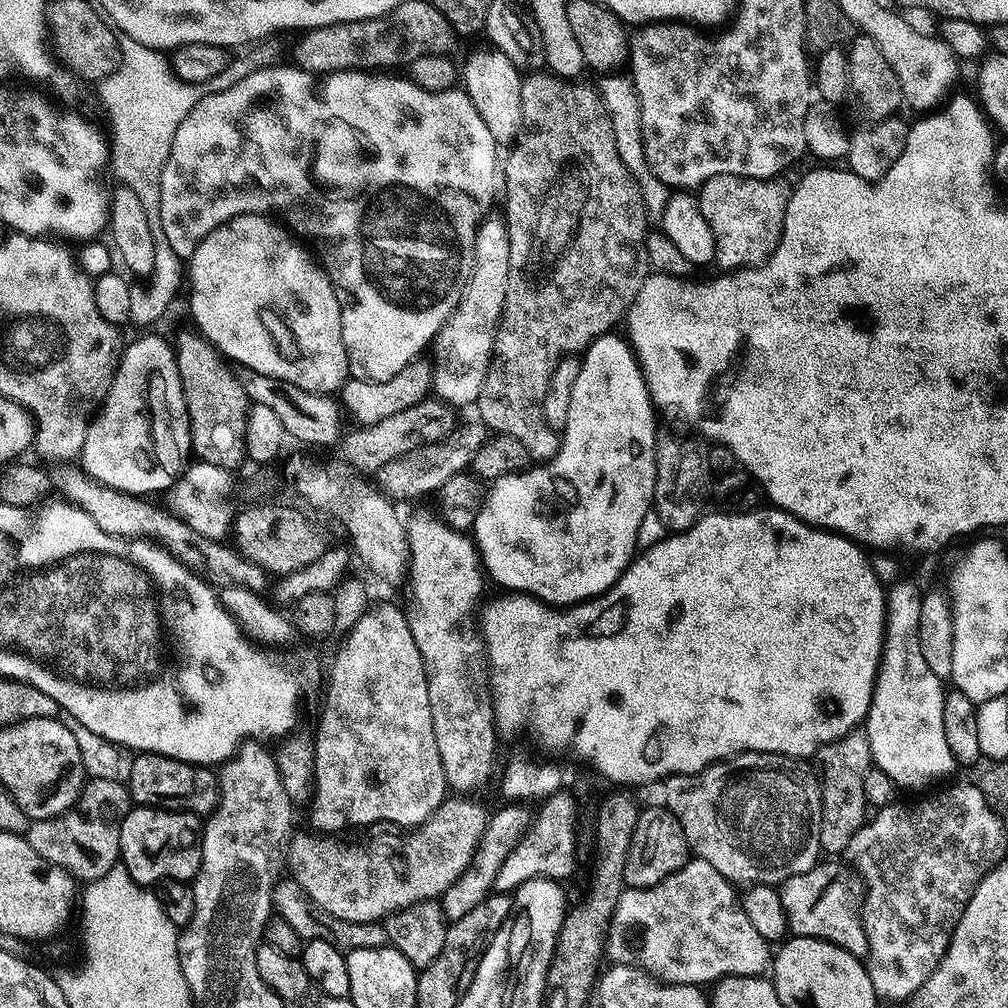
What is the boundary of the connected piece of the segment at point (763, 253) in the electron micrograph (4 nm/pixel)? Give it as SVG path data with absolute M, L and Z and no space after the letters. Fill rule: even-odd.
M720 170L700 185L700 213L702 218L706 218L706 226L710 226L715 247L717 244L720 248L728 248L724 252L726 259L736 259L740 266L760 266L772 255L779 231L783 228L784 211L790 195L789 185L784 185L782 180L763 180L736 170Z

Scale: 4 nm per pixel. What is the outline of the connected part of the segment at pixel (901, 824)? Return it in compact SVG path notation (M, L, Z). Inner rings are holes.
M970 782L964 784L952 784L949 788L941 790L937 796L928 796L925 800L920 800L917 804L900 804L893 802L883 805L876 817L869 819L854 834L854 838L848 843L847 855L852 855L852 860L856 863L859 879L862 881L866 895L862 901L862 915L864 918L864 929L868 938L868 954L866 957L866 967L870 974L870 982L874 986L877 997L884 1000L904 1000L908 994L923 985L924 981L931 976L932 971L940 963L948 943L952 941L952 931L956 929L956 924L960 920L964 908L968 904L968 899L972 896L972 891L976 889L976 883L995 866L1001 859L1000 851L1004 848L1004 828L1005 821L997 816L995 810L988 805L986 798L982 798L982 790Z

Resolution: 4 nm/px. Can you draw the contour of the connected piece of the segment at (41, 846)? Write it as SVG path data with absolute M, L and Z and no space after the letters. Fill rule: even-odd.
M91 786L85 787L84 792L78 797L78 803L73 811L65 812L63 816L55 820L31 821L26 833L28 844L52 868L62 868L79 881L82 879L88 880L84 882L95 882L98 878L102 878L102 874L106 874L106 870L110 870L121 859L120 844L114 844L112 852L96 852L94 848L90 848L90 844L86 844L86 840L90 840L90 834L94 834L94 836L102 834L100 838L110 838L110 834L112 834L114 838L120 838L120 828L114 826L114 824L116 824L116 818L124 820L122 814L127 814L128 811L114 810L112 806L116 806L116 802L112 804L111 796L112 794L108 790L97 792ZM74 820L80 822L76 826L82 826L82 822L84 822L84 826L86 826L86 836L84 838L76 840L68 832L60 834L62 830L68 830L68 828L62 828L62 822L66 822L66 826L70 826L68 822L74 822ZM84 846L88 846L88 848L84 848Z

